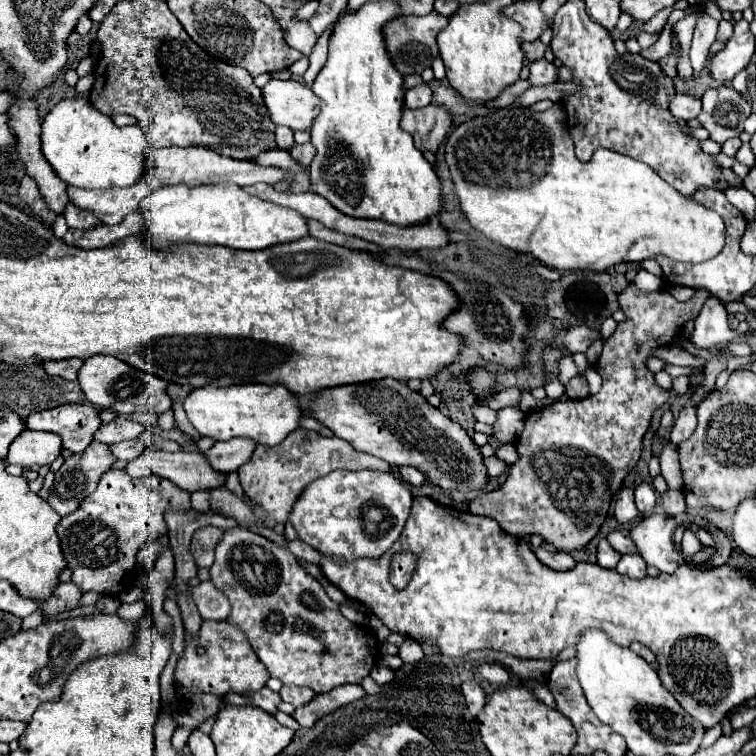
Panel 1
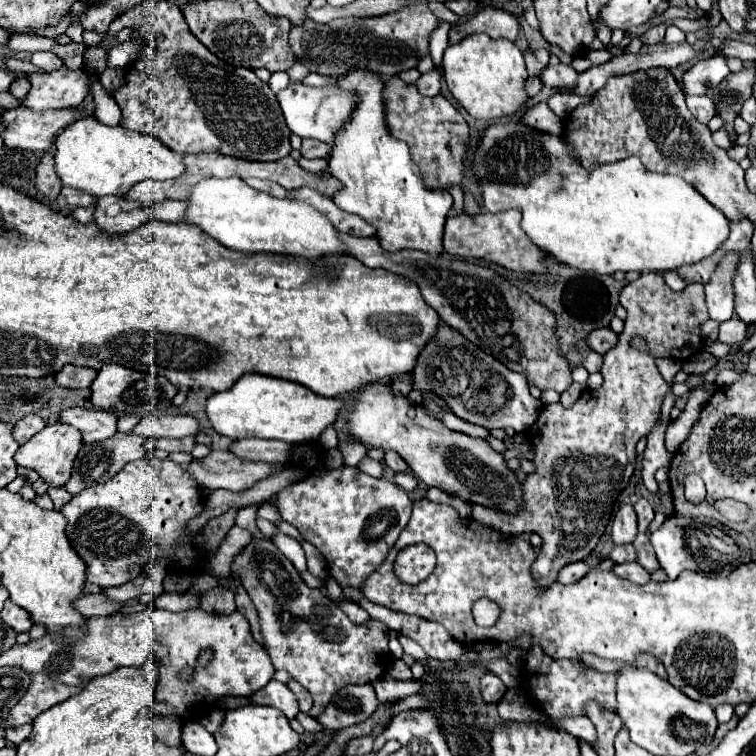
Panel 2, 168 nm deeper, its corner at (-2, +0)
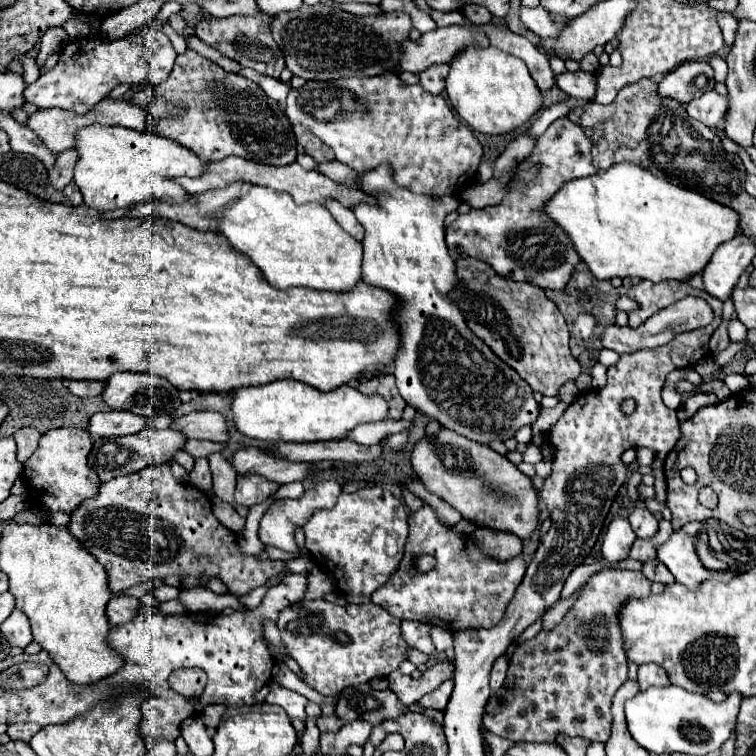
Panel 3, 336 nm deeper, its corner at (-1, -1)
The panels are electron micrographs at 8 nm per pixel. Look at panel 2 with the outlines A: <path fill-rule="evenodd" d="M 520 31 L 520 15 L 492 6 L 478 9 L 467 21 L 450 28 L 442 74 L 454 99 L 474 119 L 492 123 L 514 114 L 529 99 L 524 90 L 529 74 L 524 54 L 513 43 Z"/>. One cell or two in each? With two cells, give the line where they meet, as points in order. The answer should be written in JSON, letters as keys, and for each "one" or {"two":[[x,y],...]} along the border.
{"A":{"two":[[512,42],[504,37],[490,37],[485,32],[473,32],[449,44]]}}

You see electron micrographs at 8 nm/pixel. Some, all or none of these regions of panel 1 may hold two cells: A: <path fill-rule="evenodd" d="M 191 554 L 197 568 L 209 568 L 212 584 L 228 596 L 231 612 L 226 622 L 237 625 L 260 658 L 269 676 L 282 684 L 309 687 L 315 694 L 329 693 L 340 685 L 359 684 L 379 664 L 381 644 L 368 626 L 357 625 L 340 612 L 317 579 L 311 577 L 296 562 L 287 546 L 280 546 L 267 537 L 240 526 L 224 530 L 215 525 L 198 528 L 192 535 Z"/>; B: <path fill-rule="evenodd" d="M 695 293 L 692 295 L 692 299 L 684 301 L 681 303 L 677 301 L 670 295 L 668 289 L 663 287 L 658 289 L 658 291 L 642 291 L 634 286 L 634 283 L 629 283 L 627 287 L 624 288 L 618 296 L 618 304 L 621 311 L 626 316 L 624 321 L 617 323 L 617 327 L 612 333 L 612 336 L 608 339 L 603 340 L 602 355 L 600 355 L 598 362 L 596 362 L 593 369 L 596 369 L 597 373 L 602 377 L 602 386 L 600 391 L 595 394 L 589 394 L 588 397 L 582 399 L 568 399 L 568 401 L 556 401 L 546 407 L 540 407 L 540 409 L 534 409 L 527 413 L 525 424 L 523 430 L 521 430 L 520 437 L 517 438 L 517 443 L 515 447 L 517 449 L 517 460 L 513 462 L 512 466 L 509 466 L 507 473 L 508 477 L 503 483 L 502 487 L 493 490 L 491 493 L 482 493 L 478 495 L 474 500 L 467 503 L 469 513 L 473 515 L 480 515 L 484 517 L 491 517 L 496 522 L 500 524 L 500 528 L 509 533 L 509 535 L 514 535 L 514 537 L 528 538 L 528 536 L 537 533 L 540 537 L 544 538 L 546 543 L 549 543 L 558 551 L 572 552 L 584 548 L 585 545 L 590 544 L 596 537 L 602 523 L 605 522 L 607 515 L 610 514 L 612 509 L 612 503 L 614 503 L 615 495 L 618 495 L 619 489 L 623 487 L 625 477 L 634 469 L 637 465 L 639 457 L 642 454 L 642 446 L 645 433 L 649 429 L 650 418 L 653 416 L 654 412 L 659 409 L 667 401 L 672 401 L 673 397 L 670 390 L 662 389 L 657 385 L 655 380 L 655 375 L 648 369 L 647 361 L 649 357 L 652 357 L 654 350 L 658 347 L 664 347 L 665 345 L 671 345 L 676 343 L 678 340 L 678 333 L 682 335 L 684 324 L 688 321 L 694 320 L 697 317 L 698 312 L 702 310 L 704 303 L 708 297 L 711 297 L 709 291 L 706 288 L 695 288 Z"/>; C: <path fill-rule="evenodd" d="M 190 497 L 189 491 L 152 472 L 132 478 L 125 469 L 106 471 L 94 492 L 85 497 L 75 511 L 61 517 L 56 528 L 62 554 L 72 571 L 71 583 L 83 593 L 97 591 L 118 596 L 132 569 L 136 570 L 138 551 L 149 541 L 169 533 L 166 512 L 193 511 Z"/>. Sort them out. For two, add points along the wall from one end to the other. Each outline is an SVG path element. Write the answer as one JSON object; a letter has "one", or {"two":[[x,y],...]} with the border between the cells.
{"A":{"two":[[225,530],[215,546],[214,559],[209,568]]},"B":"one","C":"one"}

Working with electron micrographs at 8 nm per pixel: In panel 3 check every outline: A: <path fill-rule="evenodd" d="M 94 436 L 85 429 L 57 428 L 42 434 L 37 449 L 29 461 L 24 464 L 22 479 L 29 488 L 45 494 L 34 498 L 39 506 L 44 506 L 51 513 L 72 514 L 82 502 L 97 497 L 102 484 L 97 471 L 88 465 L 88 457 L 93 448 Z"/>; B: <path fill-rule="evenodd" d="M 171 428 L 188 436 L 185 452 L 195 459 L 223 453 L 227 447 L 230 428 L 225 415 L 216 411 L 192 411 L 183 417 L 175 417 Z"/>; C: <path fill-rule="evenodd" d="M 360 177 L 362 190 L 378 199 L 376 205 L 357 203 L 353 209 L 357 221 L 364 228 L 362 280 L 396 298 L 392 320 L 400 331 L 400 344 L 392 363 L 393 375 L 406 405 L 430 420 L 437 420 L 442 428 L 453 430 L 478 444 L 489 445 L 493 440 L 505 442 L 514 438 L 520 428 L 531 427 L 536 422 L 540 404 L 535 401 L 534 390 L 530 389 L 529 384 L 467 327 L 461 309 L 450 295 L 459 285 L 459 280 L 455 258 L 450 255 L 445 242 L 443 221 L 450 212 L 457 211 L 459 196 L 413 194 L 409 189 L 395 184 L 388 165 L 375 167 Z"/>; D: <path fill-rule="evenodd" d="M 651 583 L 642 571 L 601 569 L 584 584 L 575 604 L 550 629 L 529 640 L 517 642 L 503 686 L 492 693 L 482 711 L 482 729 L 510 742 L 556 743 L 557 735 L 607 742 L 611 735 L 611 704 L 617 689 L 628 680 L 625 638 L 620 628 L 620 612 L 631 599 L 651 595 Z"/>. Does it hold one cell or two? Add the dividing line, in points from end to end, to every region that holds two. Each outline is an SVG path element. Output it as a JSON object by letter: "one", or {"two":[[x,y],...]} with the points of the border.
{"A":"one","B":{"two":[[188,439],[206,439],[226,443]]},"C":"one","D":"one"}

